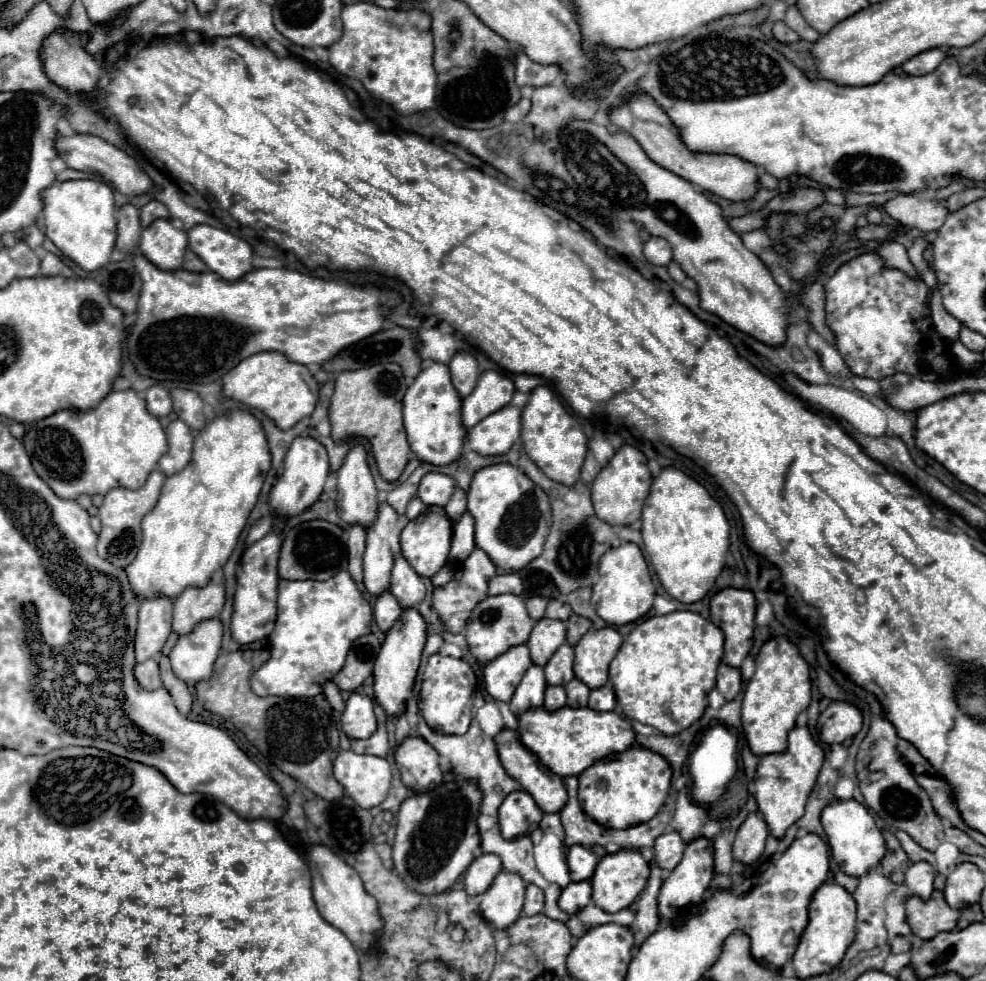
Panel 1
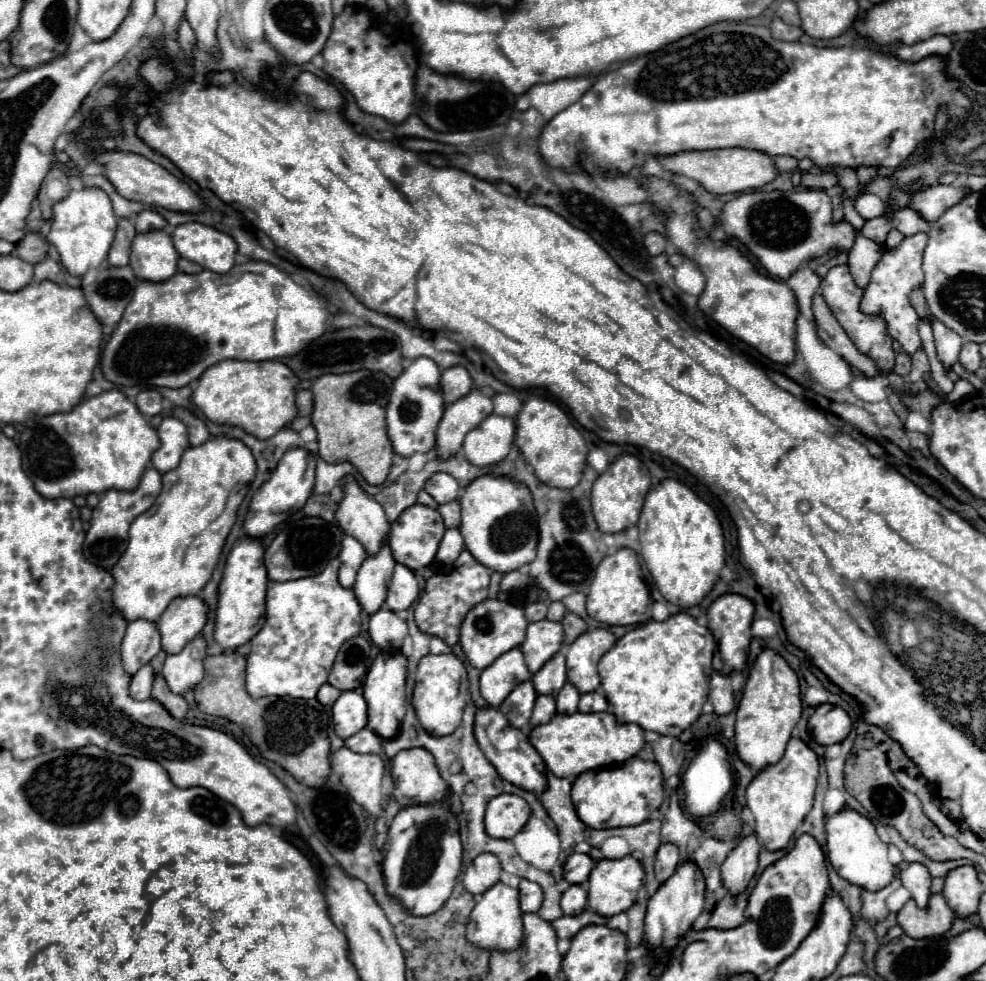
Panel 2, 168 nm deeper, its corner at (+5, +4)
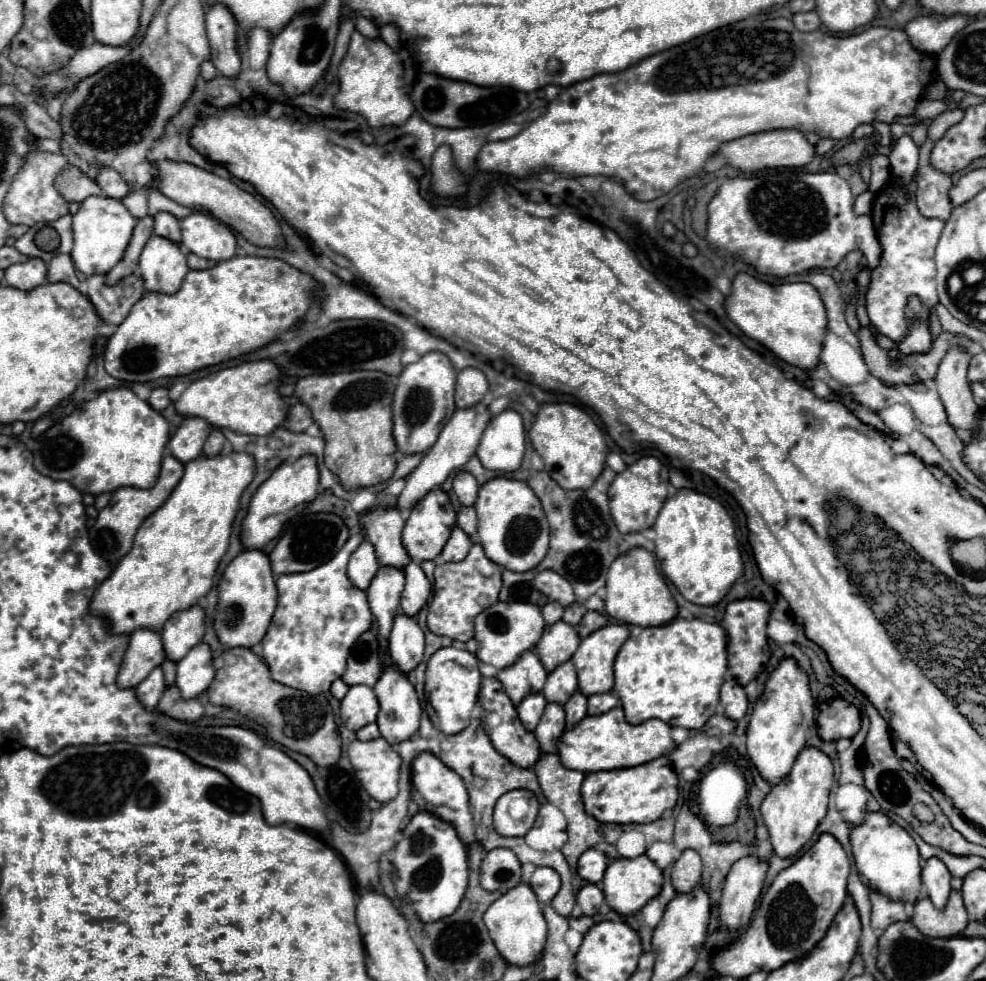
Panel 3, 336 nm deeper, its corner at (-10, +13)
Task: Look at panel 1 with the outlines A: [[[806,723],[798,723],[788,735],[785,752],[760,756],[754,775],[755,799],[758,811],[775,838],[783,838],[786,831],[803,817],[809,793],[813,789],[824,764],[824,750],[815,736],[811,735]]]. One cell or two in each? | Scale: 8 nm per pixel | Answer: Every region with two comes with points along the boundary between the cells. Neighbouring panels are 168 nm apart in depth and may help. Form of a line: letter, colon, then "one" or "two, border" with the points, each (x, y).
A: one

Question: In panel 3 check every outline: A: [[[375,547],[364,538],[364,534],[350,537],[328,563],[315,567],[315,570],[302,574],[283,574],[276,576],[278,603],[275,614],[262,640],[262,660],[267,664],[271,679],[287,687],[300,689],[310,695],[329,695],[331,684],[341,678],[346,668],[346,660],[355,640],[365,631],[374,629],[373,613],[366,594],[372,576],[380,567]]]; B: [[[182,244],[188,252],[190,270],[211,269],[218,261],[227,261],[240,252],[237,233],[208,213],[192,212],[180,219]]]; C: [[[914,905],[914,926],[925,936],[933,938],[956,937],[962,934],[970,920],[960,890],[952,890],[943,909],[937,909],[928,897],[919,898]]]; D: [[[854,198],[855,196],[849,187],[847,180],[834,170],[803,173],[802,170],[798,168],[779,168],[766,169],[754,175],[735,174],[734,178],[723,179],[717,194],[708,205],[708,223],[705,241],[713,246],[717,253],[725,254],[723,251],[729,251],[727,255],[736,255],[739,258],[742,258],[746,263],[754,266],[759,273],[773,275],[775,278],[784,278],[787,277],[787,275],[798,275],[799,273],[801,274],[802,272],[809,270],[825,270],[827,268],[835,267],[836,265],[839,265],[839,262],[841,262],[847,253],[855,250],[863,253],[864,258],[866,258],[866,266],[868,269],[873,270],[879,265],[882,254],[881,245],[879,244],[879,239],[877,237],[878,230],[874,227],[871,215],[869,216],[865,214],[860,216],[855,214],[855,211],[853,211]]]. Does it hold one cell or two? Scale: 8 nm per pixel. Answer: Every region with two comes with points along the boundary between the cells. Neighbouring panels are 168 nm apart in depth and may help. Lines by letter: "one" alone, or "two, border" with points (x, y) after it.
A: two, border (364, 538), (348, 558), (346, 574), (356, 586), (365, 591)
B: two, border (188, 252), (202, 256), (216, 261)
C: one
D: one

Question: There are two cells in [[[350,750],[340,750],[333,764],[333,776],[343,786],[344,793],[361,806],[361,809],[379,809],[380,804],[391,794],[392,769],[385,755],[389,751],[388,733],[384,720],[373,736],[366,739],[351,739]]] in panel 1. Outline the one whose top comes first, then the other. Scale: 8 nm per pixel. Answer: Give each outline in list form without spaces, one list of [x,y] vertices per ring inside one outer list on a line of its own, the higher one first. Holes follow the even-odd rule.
[[[384,720],[379,722],[379,727],[373,736],[366,739],[351,739],[351,748],[357,754],[369,754],[385,757],[389,751],[388,733]]]
[[[341,749],[332,769],[344,793],[361,809],[379,809],[391,794],[394,780],[391,765],[385,757]]]

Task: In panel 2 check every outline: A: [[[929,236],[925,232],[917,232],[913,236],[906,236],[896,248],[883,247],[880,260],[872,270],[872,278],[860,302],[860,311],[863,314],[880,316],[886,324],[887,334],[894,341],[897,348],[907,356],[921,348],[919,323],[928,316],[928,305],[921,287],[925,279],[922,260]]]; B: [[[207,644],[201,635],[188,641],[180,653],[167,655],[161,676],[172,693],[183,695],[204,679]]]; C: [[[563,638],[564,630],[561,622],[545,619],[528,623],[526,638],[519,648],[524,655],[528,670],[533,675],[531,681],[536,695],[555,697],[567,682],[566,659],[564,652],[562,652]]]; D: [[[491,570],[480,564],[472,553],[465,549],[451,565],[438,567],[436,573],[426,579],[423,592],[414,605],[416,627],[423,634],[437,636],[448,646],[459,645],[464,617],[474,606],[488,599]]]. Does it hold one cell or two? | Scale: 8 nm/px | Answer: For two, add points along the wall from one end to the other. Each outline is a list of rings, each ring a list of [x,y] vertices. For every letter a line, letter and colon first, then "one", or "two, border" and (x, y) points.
A: two, border (920, 288), (914, 289), (909, 296), (911, 305), (920, 319)
B: one
C: two, border (561, 652), (556, 652), (532, 674)
D: one

